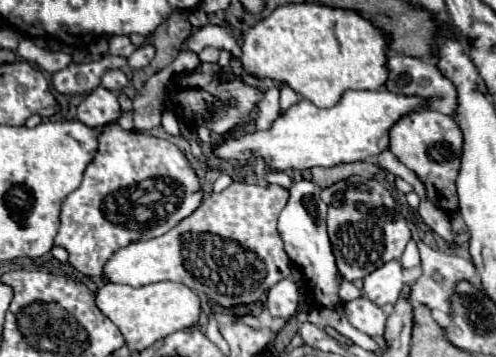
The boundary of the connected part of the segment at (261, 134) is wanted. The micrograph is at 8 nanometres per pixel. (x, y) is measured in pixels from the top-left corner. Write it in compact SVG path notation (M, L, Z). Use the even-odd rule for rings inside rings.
M346 91L330 109L318 109L314 103L302 99L280 111L268 129L226 135L214 145L212 153L224 161L264 159L266 167L274 171L304 171L366 161L388 149L388 131L402 115L424 107L426 101L422 97L406 97L390 91Z

